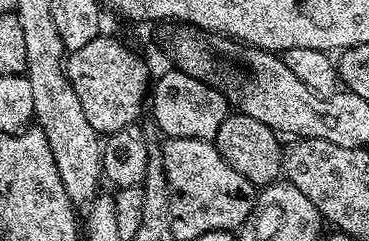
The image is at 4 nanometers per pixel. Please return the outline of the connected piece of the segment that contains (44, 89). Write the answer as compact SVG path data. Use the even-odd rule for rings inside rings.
M62 38L46 40L40 60L26 69L30 90L34 90L34 120L46 134L46 142L54 154L54 166L58 166L58 178L73 206L87 206L101 191L104 167L102 166L102 136L86 122L82 106L66 75L66 49Z

